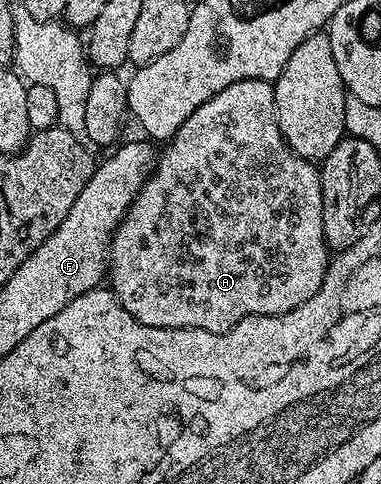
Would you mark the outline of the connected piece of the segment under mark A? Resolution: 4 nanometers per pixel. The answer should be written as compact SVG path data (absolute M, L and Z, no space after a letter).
M256 78L253 80L241 80L237 84L229 84L229 88L217 92L217 96L213 96L208 102L201 104L201 108L197 108L197 112L193 112L193 116L189 116L189 120L185 120L185 124L181 124L181 128L177 128L177 132L164 146L167 147L161 150L161 153L158 155L157 165L151 177L144 182L141 192L135 197L133 204L127 209L127 214L120 220L114 236L111 237L109 289L114 292L116 300L125 308L125 312L129 312L129 316L136 318L142 326L152 326L153 328L193 328L194 330L224 334L229 328L237 325L242 318L248 318L254 314L284 314L301 304L305 304L305 300L309 300L309 296L313 296L317 292L317 288L321 288L329 265L329 247L327 241L323 238L325 236L325 228L321 220L321 180L319 179L319 170L316 163L307 162L301 156L297 156L288 148L287 141L281 136L281 128L277 124L277 116L275 115L274 85L265 80L257 80Z

